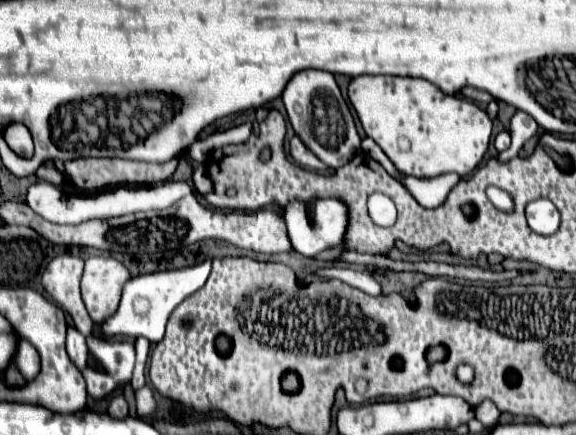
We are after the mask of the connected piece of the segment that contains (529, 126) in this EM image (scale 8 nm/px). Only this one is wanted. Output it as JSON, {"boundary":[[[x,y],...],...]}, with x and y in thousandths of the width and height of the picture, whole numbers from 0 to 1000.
{"boundary":[[[899,253],[887,274],[887,297],[884,297],[891,324],[887,324],[884,343],[866,352],[863,363],[870,372],[880,372],[884,370],[884,361],[894,361],[901,352],[901,343],[908,338],[908,329],[922,320],[934,297],[936,290],[929,274],[915,260]]]}

